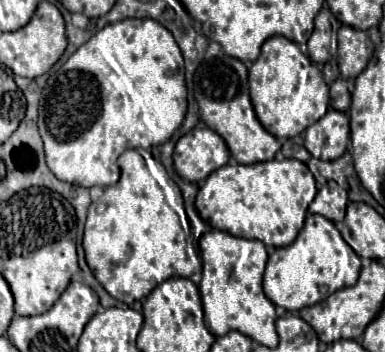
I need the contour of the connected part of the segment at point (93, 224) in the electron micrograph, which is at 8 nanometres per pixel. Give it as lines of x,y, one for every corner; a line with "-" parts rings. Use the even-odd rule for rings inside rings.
127,149
118,157
118,167
118,183
106,187
100,199
106,205
106,211
94,213
90,207
87,213
82,245
88,267
98,283
114,299
132,305
168,277
190,277
200,271
202,261
197,244
210,227
198,213
197,217
188,217
178,185
149,150

